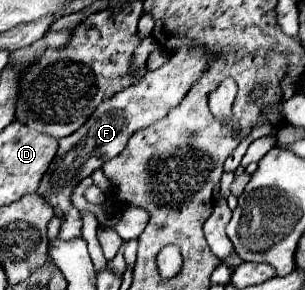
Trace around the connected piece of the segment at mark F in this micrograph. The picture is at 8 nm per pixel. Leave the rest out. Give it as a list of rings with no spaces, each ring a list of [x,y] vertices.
[[[183,47],[179,53],[171,55],[171,59],[163,67],[155,71],[147,71],[141,83],[133,83],[133,87],[125,87],[125,91],[119,91],[117,95],[101,103],[101,107],[97,107],[97,111],[87,119],[81,131],[75,131],[73,135],[59,139],[57,155],[53,157],[47,173],[43,175],[43,181],[37,193],[51,207],[57,207],[63,213],[65,219],[59,231],[61,239],[81,237],[81,217],[79,217],[79,211],[71,205],[71,193],[75,185],[81,179],[89,177],[95,169],[99,169],[107,159],[113,159],[115,155],[119,155],[125,149],[127,139],[135,131],[155,123],[157,119],[165,117],[173,107],[177,107],[177,103],[181,103],[189,87],[201,77],[203,71],[207,71],[207,67],[209,67],[209,55],[205,51],[199,51],[195,47]]]

